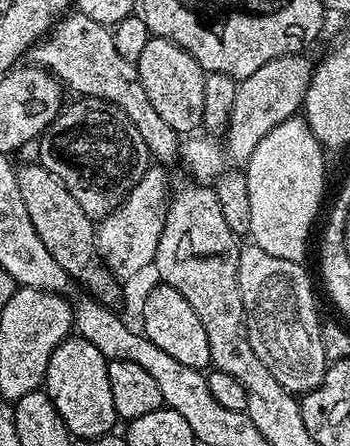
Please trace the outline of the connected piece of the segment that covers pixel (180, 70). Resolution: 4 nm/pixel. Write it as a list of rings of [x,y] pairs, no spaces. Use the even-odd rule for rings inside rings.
[[[153,36],[141,51],[137,65],[141,85],[145,87],[153,109],[161,116],[161,120],[165,120],[165,124],[169,124],[169,128],[176,130],[180,136],[198,131],[203,124],[207,79],[201,64],[197,64],[197,60],[193,60],[193,56],[173,40]]]

